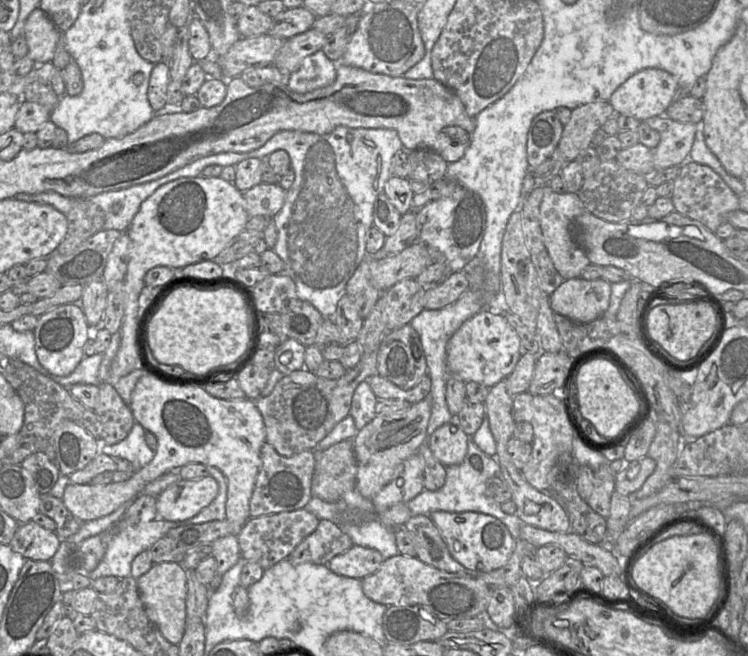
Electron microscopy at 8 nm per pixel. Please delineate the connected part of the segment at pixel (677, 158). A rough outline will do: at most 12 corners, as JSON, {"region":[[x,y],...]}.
{"region":[[666,115],[644,123],[660,134],[654,171],[690,161],[696,124]]}

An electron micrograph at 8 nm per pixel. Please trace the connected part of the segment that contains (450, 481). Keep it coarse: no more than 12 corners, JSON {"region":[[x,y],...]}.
{"region":[[470,438],[464,460],[446,467],[436,491],[406,503],[412,515],[481,512],[515,539],[525,523],[487,496],[500,475],[494,456]]}

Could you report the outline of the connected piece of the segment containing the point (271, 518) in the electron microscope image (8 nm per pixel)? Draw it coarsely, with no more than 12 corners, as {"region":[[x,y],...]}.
{"region":[[303,508],[250,517],[241,557],[263,569],[288,559],[317,528]]}

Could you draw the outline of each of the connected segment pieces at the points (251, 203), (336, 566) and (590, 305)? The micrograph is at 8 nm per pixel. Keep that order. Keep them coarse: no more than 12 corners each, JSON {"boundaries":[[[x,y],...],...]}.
{"boundaries":[[[260,183],[243,192],[249,217],[273,218],[286,191]],[[353,545],[327,564],[337,575],[362,580],[384,558]],[[572,278],[549,296],[575,323],[608,309],[611,283]]]}

